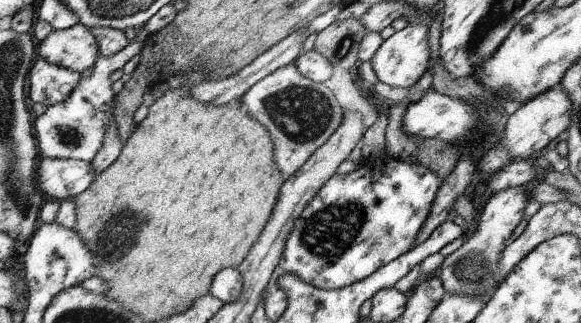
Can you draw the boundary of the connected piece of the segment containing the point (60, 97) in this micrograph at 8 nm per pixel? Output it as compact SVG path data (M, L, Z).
M37 57L28 71L29 97L47 107L62 106L81 81L81 73Z

